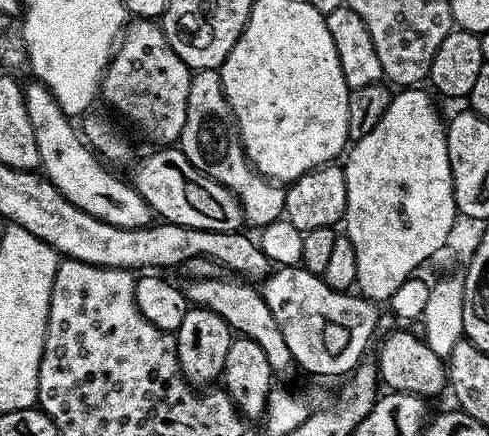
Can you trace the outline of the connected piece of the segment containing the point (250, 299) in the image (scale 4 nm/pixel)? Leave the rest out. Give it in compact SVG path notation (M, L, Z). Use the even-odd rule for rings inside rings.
M211 277L188 279L182 285L182 289L183 295L194 307L208 308L221 314L221 318L225 318L225 322L231 327L232 333L242 334L246 339L257 342L257 346L265 350L265 358L269 358L272 373L296 371L296 363L293 354L289 352L288 343L282 337L277 320L269 310L269 306L266 305L260 289L254 283L243 278L218 280Z

